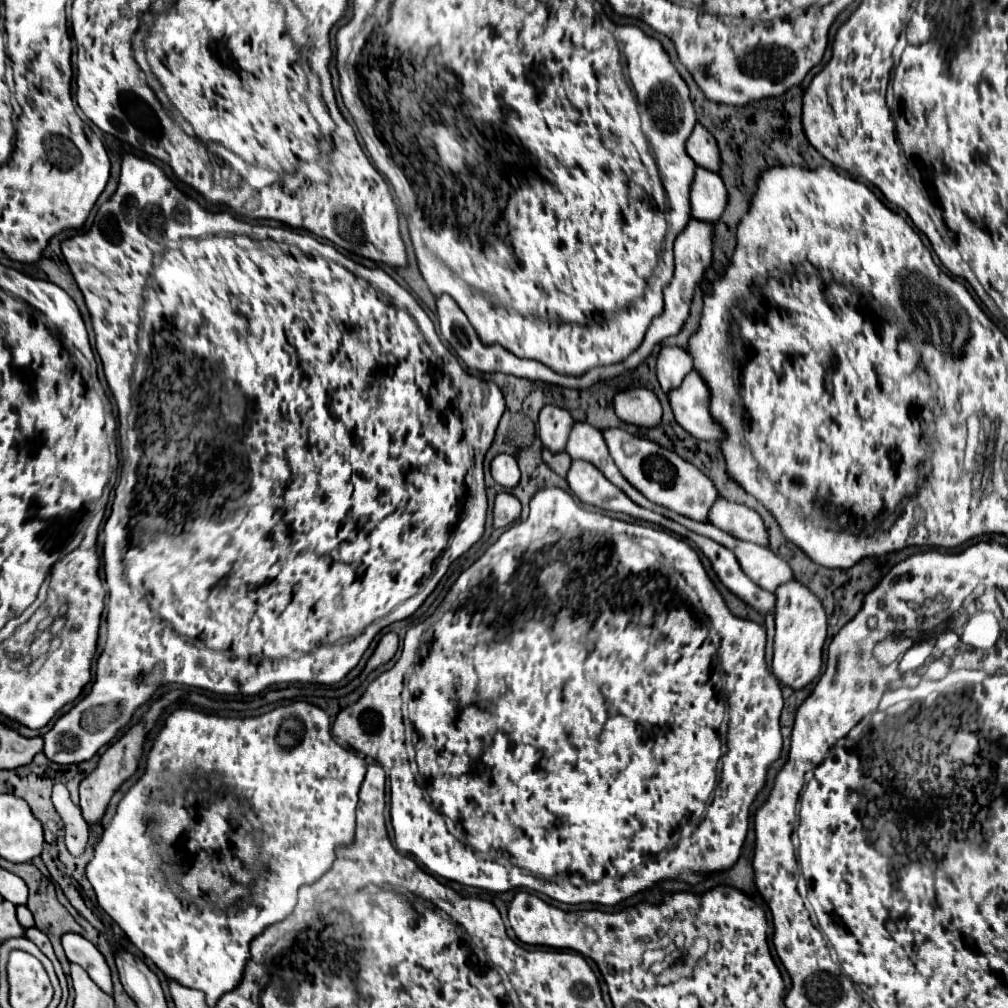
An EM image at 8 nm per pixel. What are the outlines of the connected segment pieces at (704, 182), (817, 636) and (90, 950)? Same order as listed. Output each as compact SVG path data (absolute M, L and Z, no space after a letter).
M697 168L691 182L689 204L693 220L715 222L725 210L725 184L721 184L721 176L717 176L717 172Z
M791 580L777 586L775 594L775 640L773 640L773 674L791 688L807 686L821 670L821 652L825 642L827 618L821 600L801 582Z
M67 932L61 936L61 946L69 962L79 964L89 978L107 994L111 994L111 970L103 958L103 954L83 936Z

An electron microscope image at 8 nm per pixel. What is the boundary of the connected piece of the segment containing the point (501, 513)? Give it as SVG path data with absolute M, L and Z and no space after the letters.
M501 492L495 496L495 506L493 506L493 526L495 528L505 528L511 522L515 522L521 514L521 502L509 494Z

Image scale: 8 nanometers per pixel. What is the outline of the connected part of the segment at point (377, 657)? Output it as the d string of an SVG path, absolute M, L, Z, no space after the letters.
M393 632L385 634L385 636L379 640L379 644L377 644L377 648L375 648L375 652L373 652L373 656L371 656L371 660L369 660L367 668L365 668L365 674L369 674L369 672L371 672L373 668L377 668L377 666L389 662L389 658L393 658L397 646L399 646L399 636L393 634Z

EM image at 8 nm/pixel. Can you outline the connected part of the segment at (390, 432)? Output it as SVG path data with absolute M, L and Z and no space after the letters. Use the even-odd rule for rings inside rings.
M127 154L127 156L123 156L123 164L121 164L121 176L119 176L119 186L117 186L117 190L115 190L115 194L113 194L113 196L111 196L111 198L109 198L109 200L107 200L107 202L105 202L105 204L103 204L103 206L101 206L101 208L99 208L99 210L97 210L97 213L96 213L96 216L95 216L95 224L93 224L93 226L91 226L91 230L89 230L89 232L87 232L87 234L85 234L85 236L73 236L73 238L69 238L69 240L65 240L65 242L63 242L63 244L61 244L61 250L63 250L63 254L65 254L65 258L67 258L67 264L69 264L69 268L71 268L71 272L73 272L73 276L75 276L75 280L77 280L77 286L79 286L79 288L81 288L81 292L83 292L83 296L85 296L85 302L87 302L87 310L89 310L89 316L91 316L91 324L93 324L93 332L95 332L95 348L97 348L97 354L99 354L99 358L101 358L101 362L103 362L103 370L105 370L105 378L107 378L107 384L109 384L109 388L111 388L111 392L113 392L113 396L115 396L115 400L117 400L117 408L119 408L119 422L121 422L121 424L123 424L123 426L125 426L125 418L127 418L127 434L125 434L125 438L123 438L123 440L131 440L131 438L139 438L139 444L141 444L141 456L139 456L139 462L137 462L137 454L135 454L135 456L133 456L133 460L131 460L131 464L135 464L135 466L131 466L131 464L129 464L129 466L125 466L125 470L127 470L127 472L129 472L129 474L131 474L131 476L129 476L129 474L127 474L127 478L125 478L125 476L121 476L121 482L119 482L119 486L117 486L117 490L115 490L115 492L117 492L117 496L115 496L115 504L113 504L113 514L111 514L111 518L109 518L109 520L107 520L107 524L105 524L105 530L103 530L103 532L105 532L105 548L103 548L103 562L105 562L105 576L107 576L107 586L108 586L108 589L109 589L109 595L108 595L108 597L107 597L107 604L108 604L108 612L107 612L107 642L105 642L105 650L103 650L103 654L101 654L101 656L99 656L99 660L97 660L97 670L95 670L95 682L93 682L93 688L91 688L91 694L89 694L89 696L85 696L85 698L83 698L83 702L77 702L77 704L75 704L75 706L73 706L73 708L71 708L71 710L69 710L69 712L67 712L67 714L63 714L63 716L61 716L61 718L57 718L57 722L55 722L55 724L53 724L53 728L51 728L51 730L49 730L49 732L47 732L47 734L43 734L43 742L45 742L45 744L43 744L43 754L45 754L45 756L47 756L47 758L49 758L49 760L51 760L51 762L55 762L55 764L79 764L79 762L85 762L85 760L89 760L89 758L91 758L91 756L93 756L93 754L95 754L95 752L97 752L97 750L99 750L99 748L101 748L101 746L105 746L105 744L107 744L107 742L109 742L109 740L111 740L111 738L113 738L113 736L115 736L115 734L117 734L117 732L119 732L119 728L123 728L123 726L125 726L125 724L127 724L127 722L129 722L129 720L131 720L131 714L133 714L133 712L135 712L135 710L137 710L137 708L139 708L139 706L141 706L141 704L143 704L143 702L147 702L147 700L149 700L149 698L151 698L151 696L153 696L153 694L155 694L155 690L157 690L157 686L161 686L161 684L165 684L165 682L175 682L175 684L187 684L187 686L193 686L193 688L203 688L203 690L209 690L209 692L215 692L215 694L247 694L247 696L251 696L251 694L259 694L259 692L261 692L261 690L265 690L265 688L267 688L267 686L271 686L271 684L293 684L293 682L313 682L313 684L335 684L335 682L339 682L339 680L343 680L343 678L345 678L345 676L347 676L347 674L349 674L349 672L351 672L351 670L353 670L353 668L355 668L355 666L357 666L357 662L359 662L359 660L361 660L361 656L363 656L363 652L365 652L365 650L367 650L367 648L369 648L369 644L371 644L371 640L373 640L373 638L375 638L375 636L377 636L377 634L379 634L379 630L383 630L383 628L385 628L385 626L389 626L389 624L393 624L393 622L397 622L397 621L401 621L401 620L405 620L405 618L407 618L407 616L411 616L411 614L413 614L413 612L415 612L415 610L417 610L417 608L419 608L419 606L421 606L421 604L423 604L423 602L425 602L425 598L427 598L427 596L429 596L429 594L431 594L431 592L433 592L433 590L435 590L435 586L437 586L437 582L439 582L439 580L441 580L441 578L443 578L443 574L445 574L445 572L447 572L447 568L449 568L449 566L451 566L451 562L453 562L453 560L455 560L455 558L457 558L457 556L461 556L461 554L463 554L463 552L467 552L467 550L469 550L469 548L471 548L471 546L473 546L473 544L475 544L475 542L477 542L477 540L479 540L479 538L481 538L481 536L483 536L483 526L485 526L485 512L487 512L487 496L485 496L485 484L483 484L483 458L485 458L485 452L487 452L487 450L489 450L489 446L491 446L491 442L493 442L493 436L495 436L495 430L497 430L497 424L499 424L499 420L501 420L501 414L503 414L503 410L505 410L505 400L503 400L503 394L501 394L501 390L499 390L499 388L497 388L497 384L495 384L495 382L487 382L487 380L481 380L481 378L477 378L477 376L471 376L471 374L467 374L467 372L465 372L465 370L461 370L461 366L459 366L459 362L457 362L457 358L455 358L455 356L453 356L453 354L451 354L451 352L449 352L449 350L447 350L447 348L446 348L446 347L445 347L445 346L444 346L444 344L443 344L443 343L442 343L442 341L441 341L441 340L440 340L440 338L439 338L439 336L438 336L438 335L437 335L437 333L436 333L436 330L435 330L435 327L434 327L434 324L433 324L433 322L432 322L432 321L431 321L431 318L429 318L429 316L427 316L427 314L425 314L425 312L423 312L423 309L422 309L422 308L421 308L421 306L419 306L419 304L417 304L417 300L415 300L415 298L413 298L413 296L411 296L411 294L409 294L409 292L407 292L407 290L405 290L405 288L401 288L401 286L399 286L399 284L397 284L397 282L395 282L395 280L393 280L393 278L392 278L392 277L391 277L391 276L389 276L389 274L387 274L387 272L383 272L383 270L381 270L381 268L365 268L365 266L359 266L359 264L355 264L355 262L353 262L353 260L349 260L349 258L345 258L345 256L341 256L341 254L337 254L337 252L335 252L335 248L333 248L333 246L329 246L329 244L321 244L321 242L319 242L319 240L315 240L315 238L311 238L311 236L309 236L309 234L297 234L297 232L293 232L293 230L287 230L287 228L267 228L267 226L251 226L251 224L247 224L247 222L241 222L241 220L235 220L235 218L233 218L233 216L231 216L231 214L227 214L227 212L207 212L207 210L203 210L203 208L201 208L201 206L199 206L199 204L197 204L197 202L195 202L195 200L191 200L191 198L187 198L187 196L185 196L185 194L183 194L183 192L179 192L179 190L177 190L177 188L175 188L175 184L173 184L173 182L171 182L171 180L169 180L169 178L167 178L167 176L165 176L165 172L163 172L163 170L161 170L161 168L159 168L159 166L157 166L157 164L153 164L153 162L151 162L151 160L143 160L143 158L137 158L137 156L133 156L133 154ZM211 234L245 234L245 236L211 236ZM251 236L257 236L257 238L261 238L261 236L263 236L263 238L265 238L265 236L271 236L271 238L273 238L273 236L277 236L277 240L289 240L289 244L281 244L281 242L275 242L275 240L269 240L269 238L265 238L265 240L257 240L257 238L251 238ZM169 240L181 240L181 242L179 242L179 248L177 248L177 250L173 250L173 248L169 248L169 250L165 250L165 248L167 248L167 242L169 242ZM149 272L151 272L151 280L149 280L149 286L147 286L147 302L145 302L145 306L143 306L143 290L145 290L145 282L147 282L147 276L149 276ZM141 306L143 306L143 310L145 310L145 316L149 316L149 318L151 318L151 322L149 322L149 324L151 324L151 326L153 326L153 330L155 330L155 332L157 332L157 334L159 334L159 336L163 336L163 340L165 340L165 350L163 350L163 352L165 352L165 356L163 356L163 358L165 358L165 362L159 362L159 370L157 370L157 372L139 372L139 380L137 380L137 378L135 378L135 384L133 384L133 386L132 386L132 382L131 382L131 376L133 376L133 370L135 370L135 360L137 360L137 354L139 354L139 348L137 348L137 344L135 344L135 342L137 342L137 332L139 332L139 310L141 310ZM261 308L265 308L265 336L261 336ZM153 452L169 452L169 456L153 456ZM143 510L145 510L145 512L147 512L147 514L145 514L145 518L143 518L143 516L141 516L141 512L143 512ZM427 578L429 578L429 584L425 584L425 592L419 592L419 586L421 586L421 584L423 584L423 582L425 582L425 580L427 580Z

